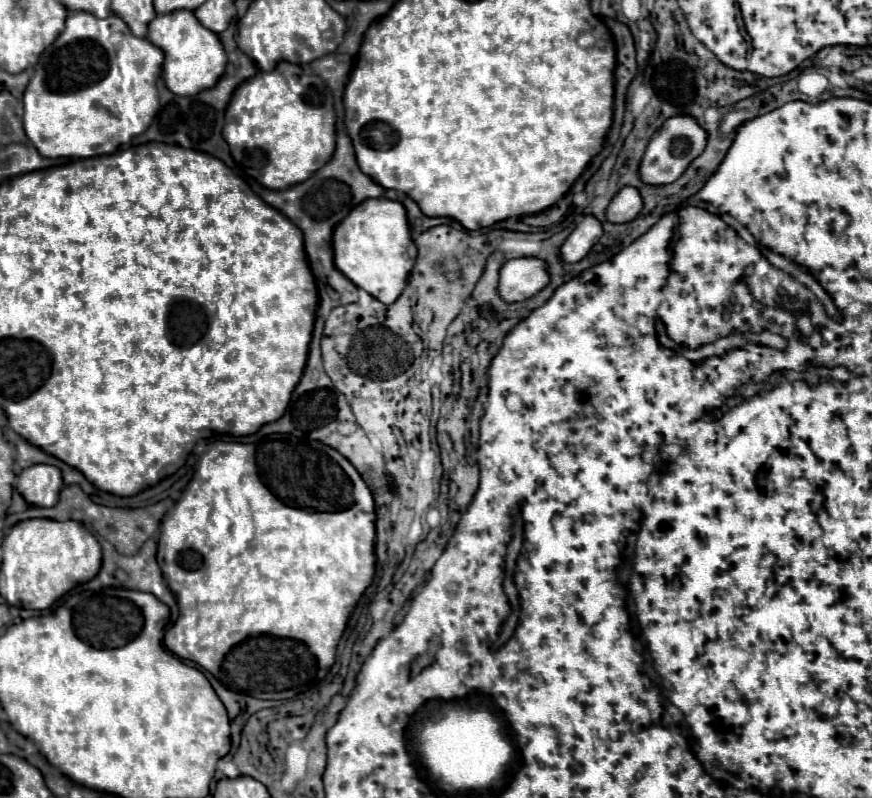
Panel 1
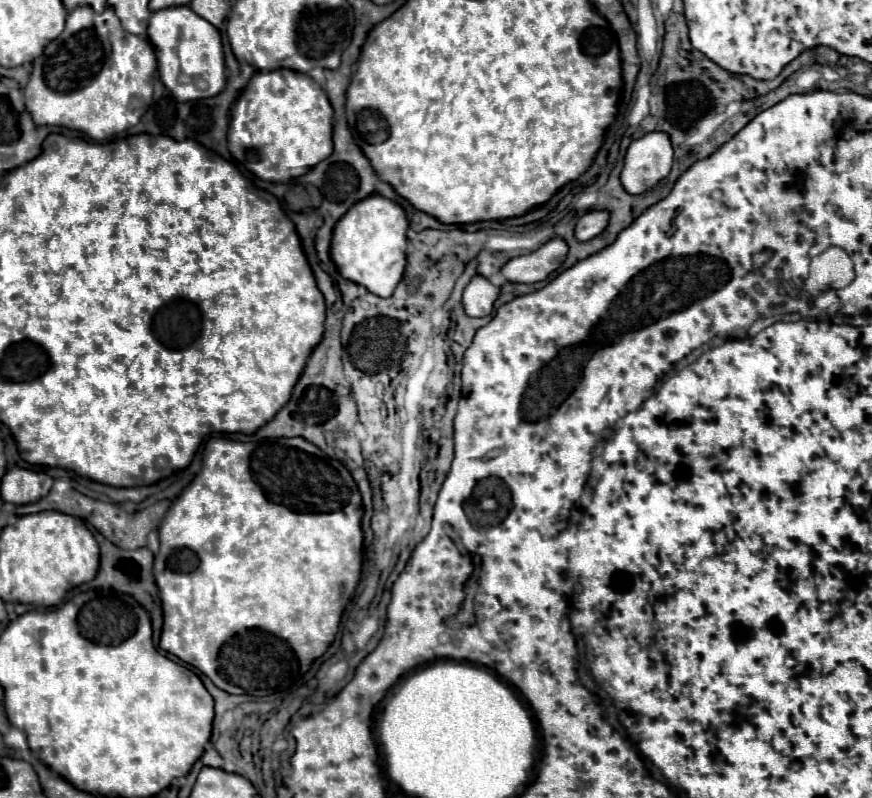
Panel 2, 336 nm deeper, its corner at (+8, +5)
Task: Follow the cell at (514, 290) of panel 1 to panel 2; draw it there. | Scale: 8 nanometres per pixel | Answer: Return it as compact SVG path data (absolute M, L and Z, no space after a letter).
M475 276L463 292L463 308L471 318L483 318L493 312L493 302L499 296L499 288L493 286L487 278Z

